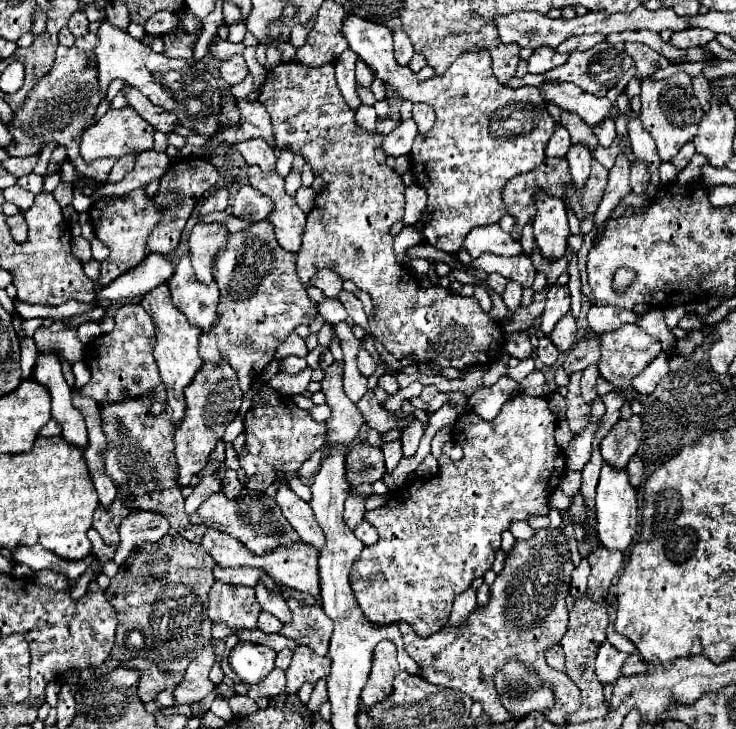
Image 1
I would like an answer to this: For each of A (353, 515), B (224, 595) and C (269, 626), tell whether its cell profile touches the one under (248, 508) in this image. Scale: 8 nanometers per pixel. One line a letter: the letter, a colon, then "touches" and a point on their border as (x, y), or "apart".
A: apart
B: apart
C: apart

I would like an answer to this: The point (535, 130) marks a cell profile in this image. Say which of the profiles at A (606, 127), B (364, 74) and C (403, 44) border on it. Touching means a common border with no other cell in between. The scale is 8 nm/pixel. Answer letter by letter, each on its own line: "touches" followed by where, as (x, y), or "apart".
A: apart
B: touches (368, 66)
C: touches (393, 51)

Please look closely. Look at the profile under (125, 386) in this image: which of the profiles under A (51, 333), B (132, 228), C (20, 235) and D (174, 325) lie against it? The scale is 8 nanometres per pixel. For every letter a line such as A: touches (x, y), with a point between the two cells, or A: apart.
A: touches (85, 352)
B: apart
C: apart
D: touches (154, 340)

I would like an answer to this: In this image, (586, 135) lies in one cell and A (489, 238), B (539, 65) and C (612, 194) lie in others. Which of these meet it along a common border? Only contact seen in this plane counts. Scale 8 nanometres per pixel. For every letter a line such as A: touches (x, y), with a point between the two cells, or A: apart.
A: apart
B: apart
C: apart

